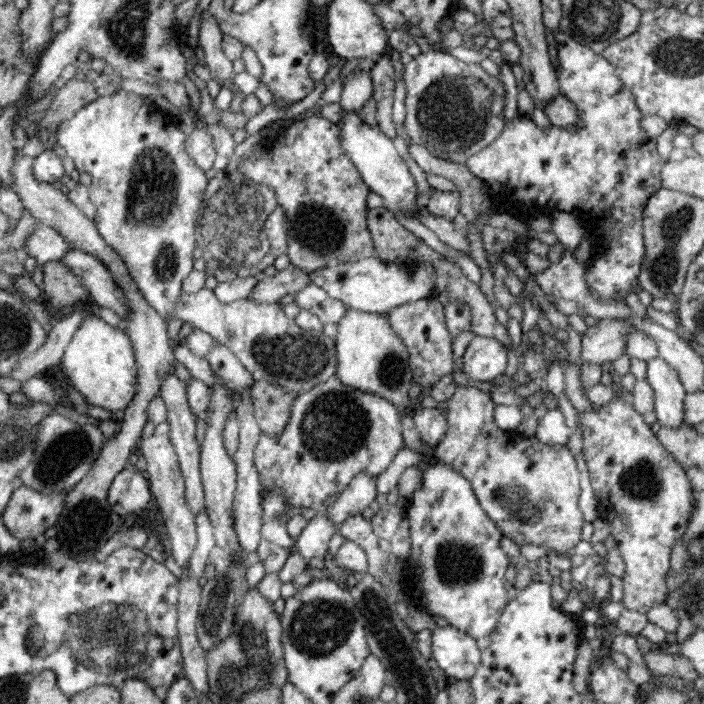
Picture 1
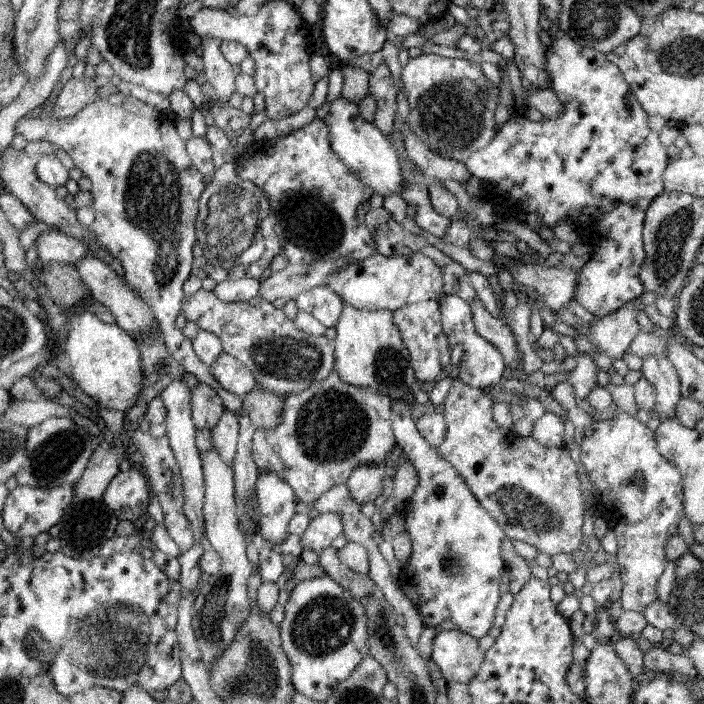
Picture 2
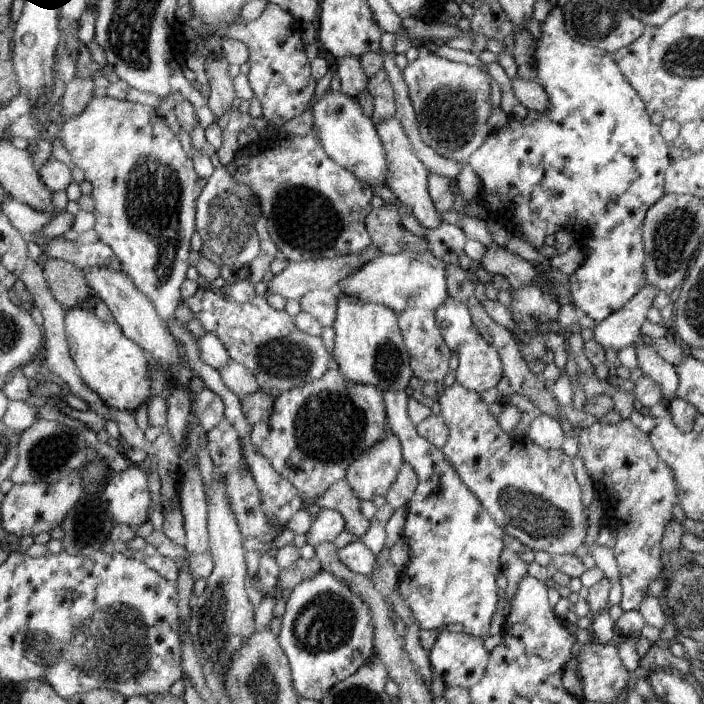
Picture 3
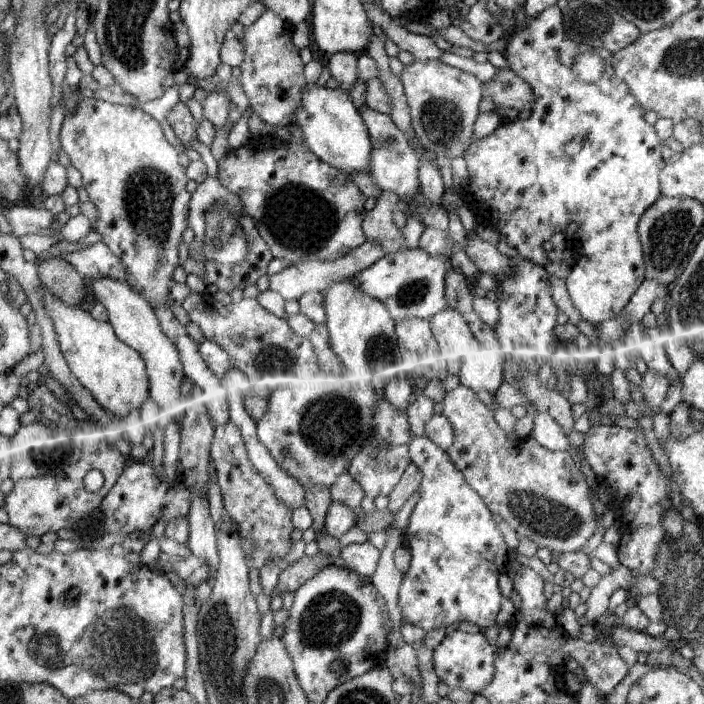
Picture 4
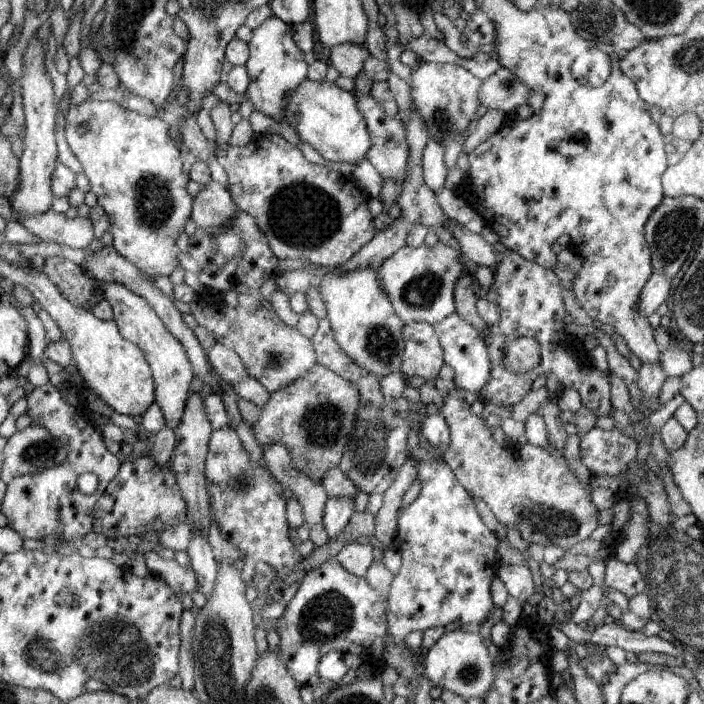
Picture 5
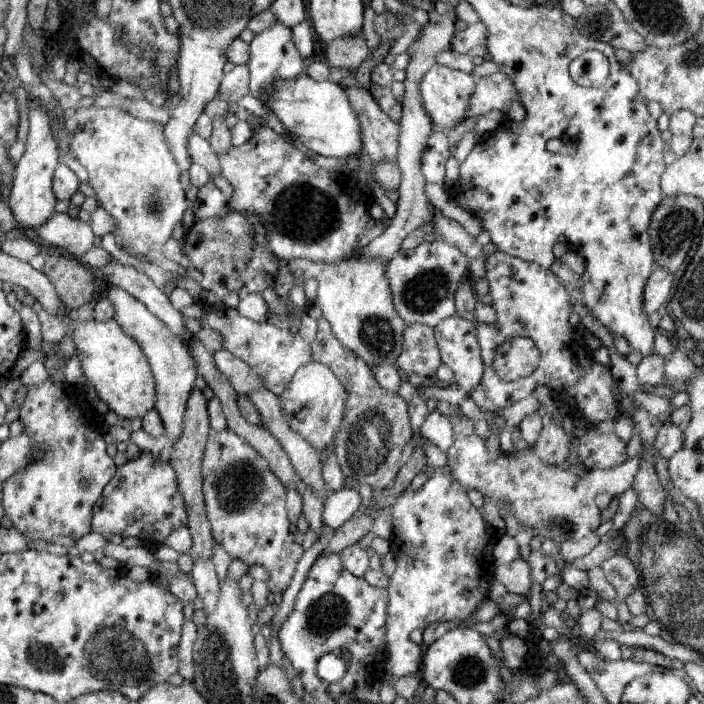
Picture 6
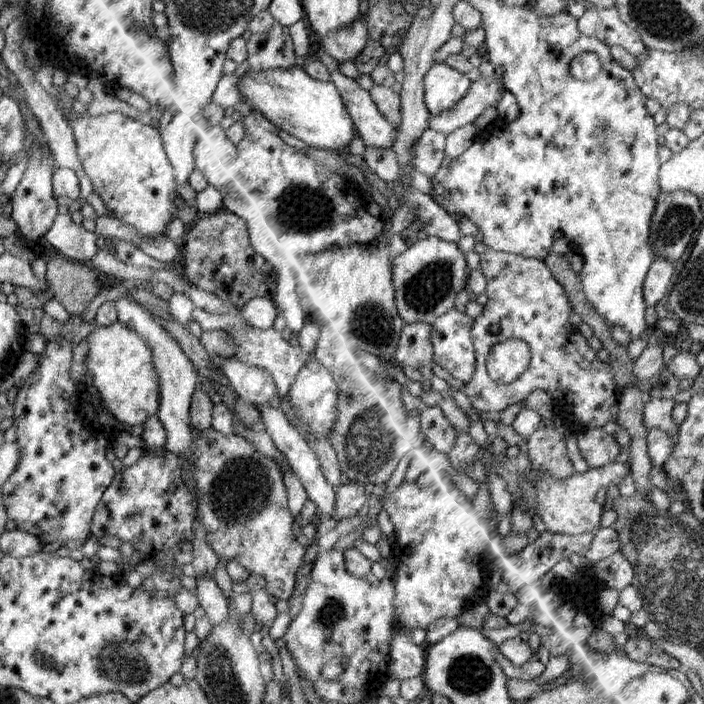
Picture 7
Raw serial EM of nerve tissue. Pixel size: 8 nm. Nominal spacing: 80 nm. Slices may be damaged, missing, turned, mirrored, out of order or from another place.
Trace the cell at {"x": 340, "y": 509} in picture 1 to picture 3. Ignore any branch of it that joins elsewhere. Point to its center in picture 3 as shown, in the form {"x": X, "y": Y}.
{"x": 371, "y": 476}

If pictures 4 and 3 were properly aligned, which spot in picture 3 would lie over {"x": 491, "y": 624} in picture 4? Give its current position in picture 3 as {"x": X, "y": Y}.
{"x": 486, "y": 625}

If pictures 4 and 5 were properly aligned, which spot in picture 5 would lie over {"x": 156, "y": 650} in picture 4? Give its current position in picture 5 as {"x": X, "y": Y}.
{"x": 151, "y": 651}

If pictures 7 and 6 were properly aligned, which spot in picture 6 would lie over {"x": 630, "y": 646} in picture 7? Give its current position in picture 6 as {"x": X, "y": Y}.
{"x": 632, "y": 649}

